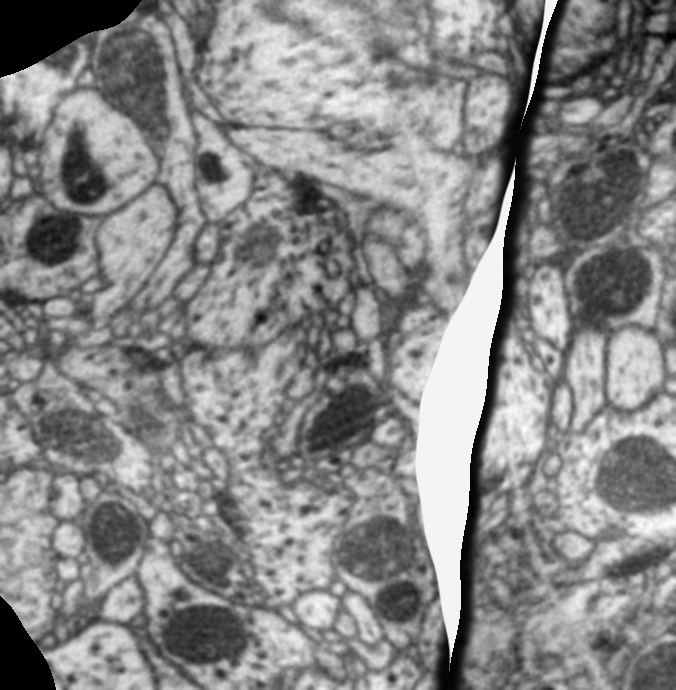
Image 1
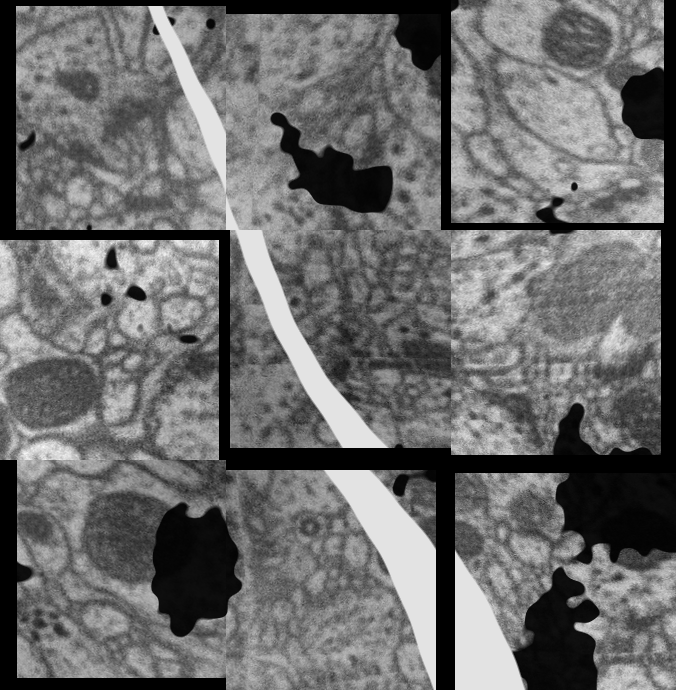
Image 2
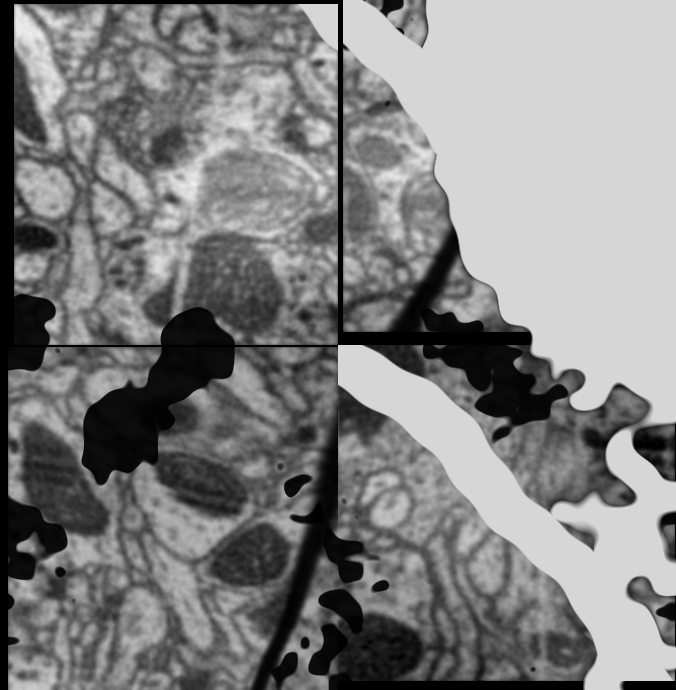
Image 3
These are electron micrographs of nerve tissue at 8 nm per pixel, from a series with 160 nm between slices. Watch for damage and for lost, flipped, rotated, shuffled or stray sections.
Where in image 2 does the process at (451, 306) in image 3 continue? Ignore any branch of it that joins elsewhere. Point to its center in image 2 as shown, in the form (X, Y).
(625, 568)

